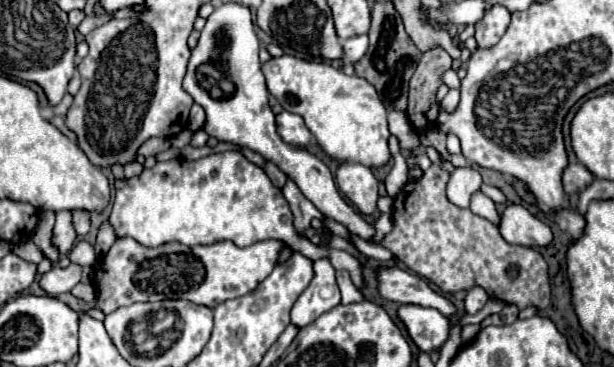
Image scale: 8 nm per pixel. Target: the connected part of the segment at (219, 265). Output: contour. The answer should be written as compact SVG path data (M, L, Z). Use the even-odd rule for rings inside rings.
M119 238L111 246L109 254L95 266L95 282L97 282L95 286L97 286L99 308L105 314L109 314L133 302L159 302L159 300L189 300L193 304L215 308L225 300L231 300L255 290L257 284L263 282L277 266L279 254L283 248L285 244L281 240L255 242L253 246L247 246L247 248L239 248L233 242L215 242L209 246L185 246L179 242L171 242L157 248L147 248L133 238Z

